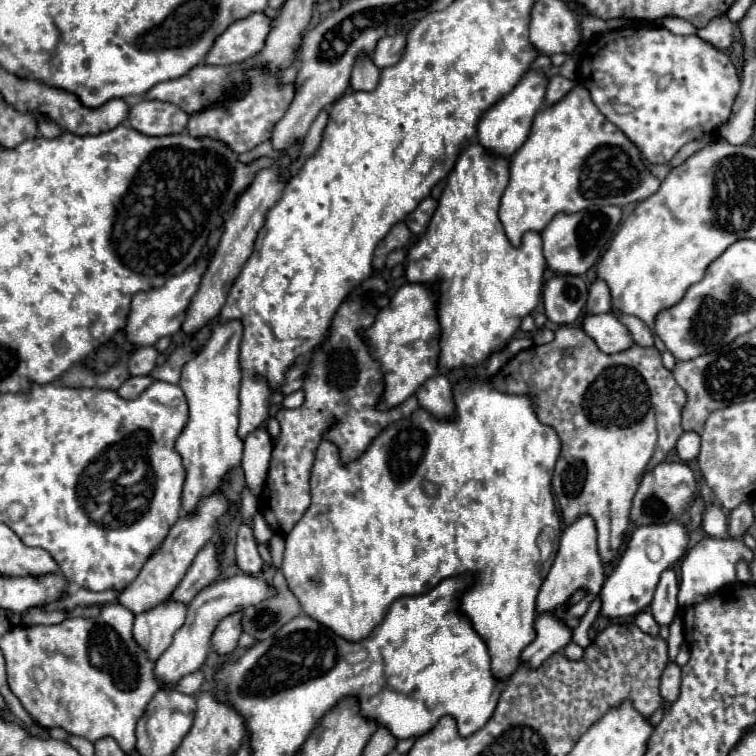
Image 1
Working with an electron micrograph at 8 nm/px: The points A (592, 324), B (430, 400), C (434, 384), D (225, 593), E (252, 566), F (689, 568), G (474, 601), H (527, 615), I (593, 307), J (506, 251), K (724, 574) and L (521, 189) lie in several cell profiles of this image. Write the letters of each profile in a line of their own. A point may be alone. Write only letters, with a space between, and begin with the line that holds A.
A
B C
D
E
F K
G H
I
J
L

